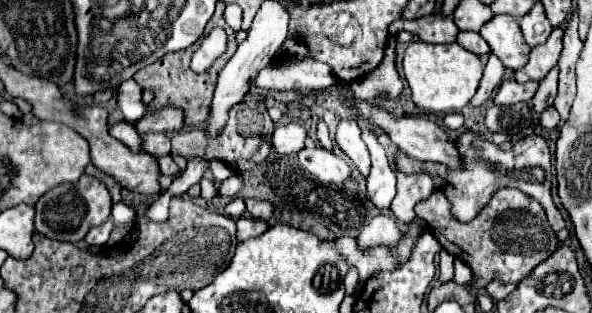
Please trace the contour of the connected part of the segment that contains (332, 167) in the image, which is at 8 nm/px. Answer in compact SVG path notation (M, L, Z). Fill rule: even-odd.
M305 147L297 153L297 159L303 169L325 183L341 183L351 175L349 163L323 147Z

